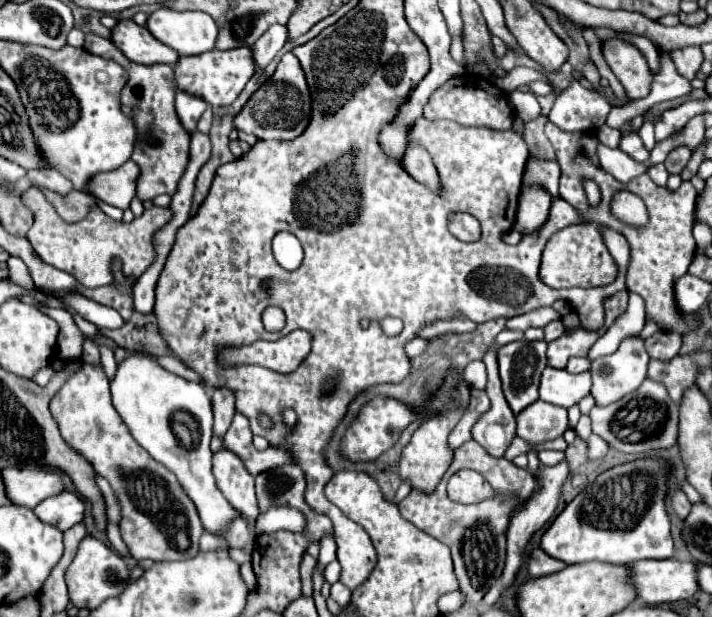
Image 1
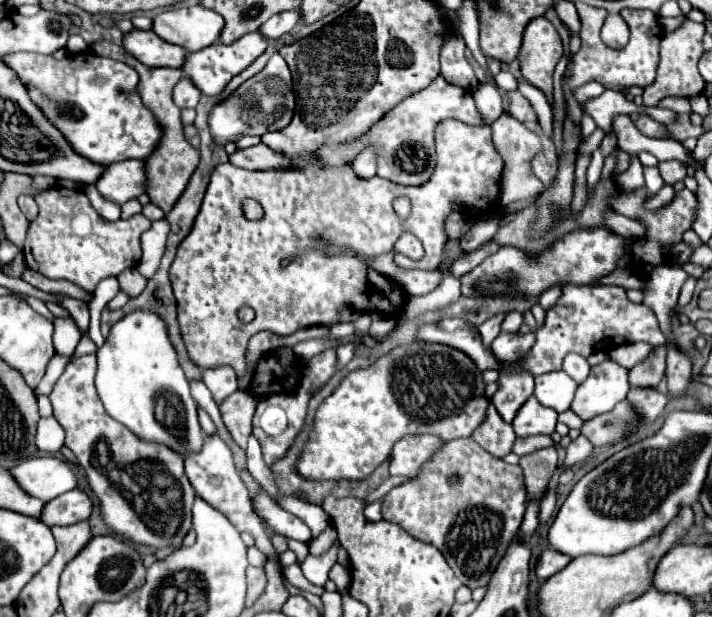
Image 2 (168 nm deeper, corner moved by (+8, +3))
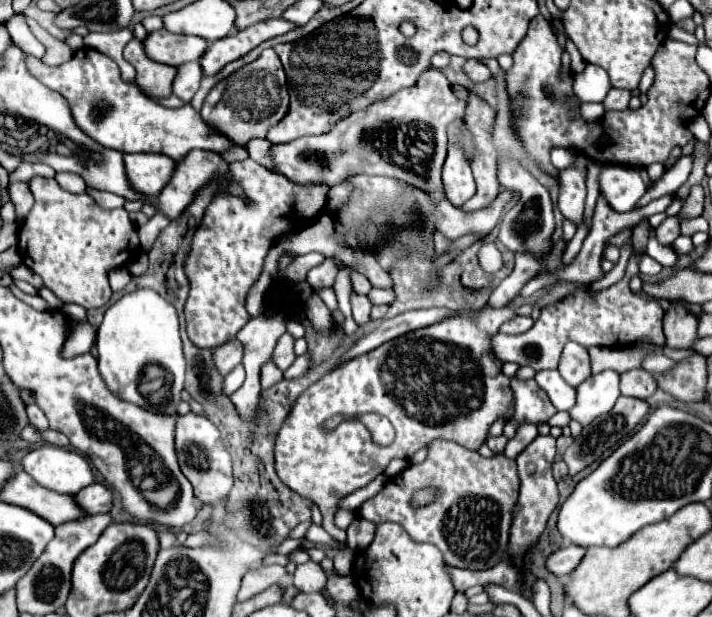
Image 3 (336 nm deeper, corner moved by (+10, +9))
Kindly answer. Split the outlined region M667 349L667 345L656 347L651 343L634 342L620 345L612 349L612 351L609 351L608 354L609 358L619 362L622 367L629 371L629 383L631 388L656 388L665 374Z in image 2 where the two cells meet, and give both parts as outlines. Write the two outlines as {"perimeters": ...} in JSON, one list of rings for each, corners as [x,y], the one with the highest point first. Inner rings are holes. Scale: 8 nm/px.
{"perimeters":[[[[646,342],[627,343],[609,351],[609,358],[619,362],[622,367],[630,371],[635,365],[644,362],[652,353],[656,351],[656,346]]],[[[658,346],[656,351],[644,362],[635,365],[629,371],[630,387],[656,388],[664,377],[666,367],[666,352],[668,346]]]]}

